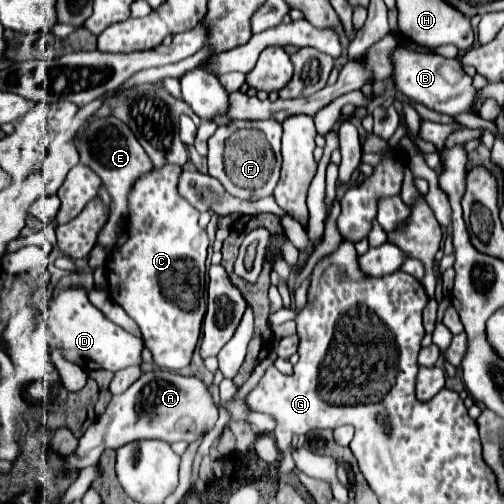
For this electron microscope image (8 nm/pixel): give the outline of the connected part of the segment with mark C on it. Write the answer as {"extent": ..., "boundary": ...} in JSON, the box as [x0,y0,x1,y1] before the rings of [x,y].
{"extent":[106,164,210,370],"boundary":[[[166,164],[152,168],[140,176],[128,194],[128,240],[116,246],[106,264],[108,270],[108,294],[118,302],[126,314],[140,326],[142,338],[152,352],[154,364],[168,370],[180,370],[190,364],[192,352],[200,338],[200,326],[206,310],[206,286],[204,286],[204,262],[210,246],[206,230],[198,226],[200,212],[178,194],[178,178],[182,166]]]}

